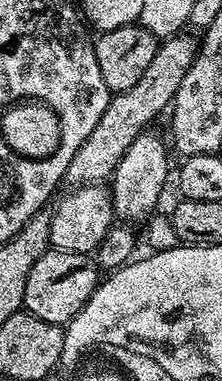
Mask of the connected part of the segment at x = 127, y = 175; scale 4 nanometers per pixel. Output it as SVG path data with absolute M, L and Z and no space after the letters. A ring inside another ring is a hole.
M143 133L133 141L110 176L112 214L124 225L140 225L151 219L164 195L164 182L168 179L169 148L166 143L164 148L164 143L158 136L150 134Z

